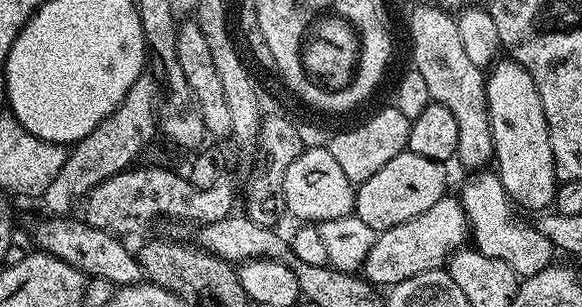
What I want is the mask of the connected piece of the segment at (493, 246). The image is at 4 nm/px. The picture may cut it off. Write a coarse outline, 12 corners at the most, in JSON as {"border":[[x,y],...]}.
{"border":[[480,171],[458,200],[478,252],[520,279],[553,264],[552,241],[523,225],[500,174]]}

